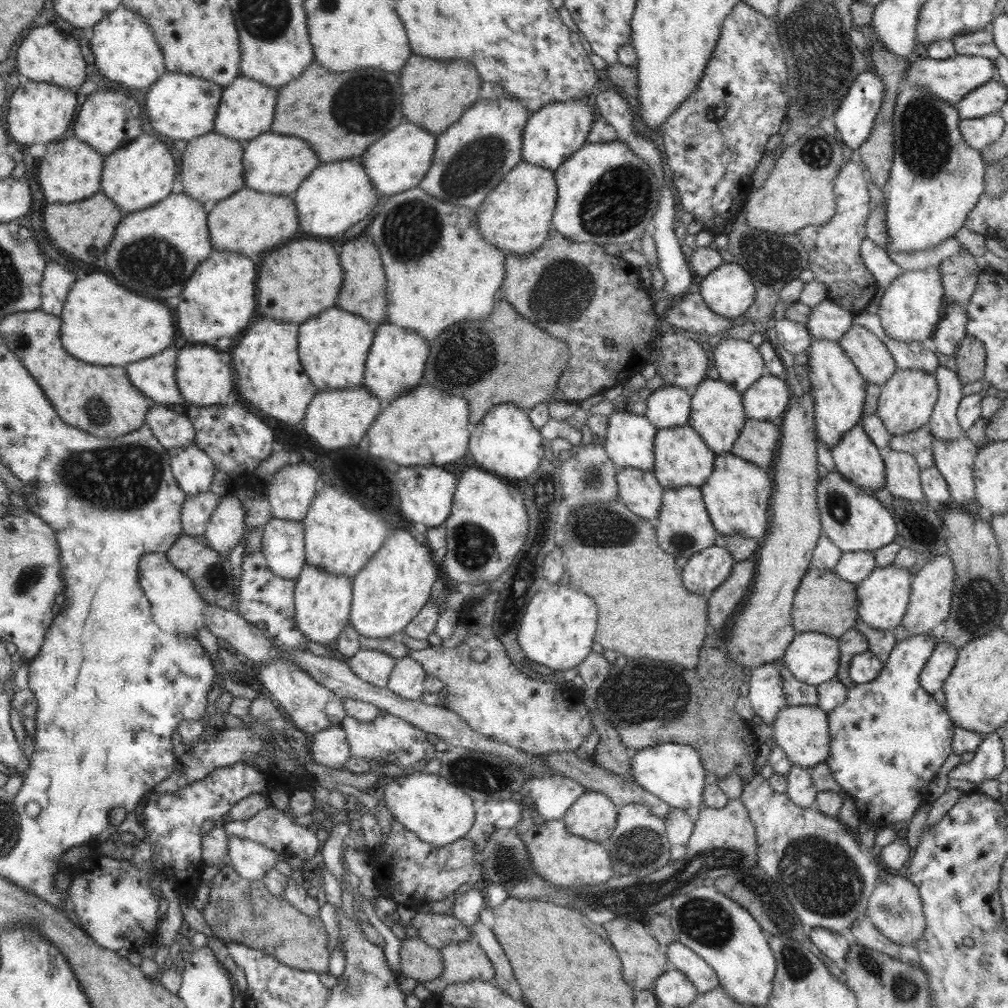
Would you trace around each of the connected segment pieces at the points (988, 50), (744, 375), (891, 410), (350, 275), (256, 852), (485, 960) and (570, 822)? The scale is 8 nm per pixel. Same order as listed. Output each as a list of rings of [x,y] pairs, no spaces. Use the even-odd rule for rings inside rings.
[[[989,28],[963,35],[957,34],[951,41],[958,54],[982,56],[990,60],[995,60],[1001,55]]]
[[[722,339],[713,351],[714,358],[712,362],[719,372],[720,380],[738,390],[741,394],[766,373],[762,355],[749,340]]]
[[[897,368],[889,379],[881,387],[875,414],[894,437],[922,428],[930,420],[940,391],[935,376],[920,369]]]
[[[352,240],[340,248],[340,264],[344,270],[344,284],[335,302],[335,306],[361,316],[366,322],[373,325],[387,322],[387,278],[384,272],[380,254],[372,240]]]
[[[228,834],[228,840],[228,863],[242,878],[260,880],[275,868],[279,856],[263,844],[233,834]]]
[[[475,941],[451,942],[439,949],[443,958],[444,970],[437,978],[424,984],[424,988],[440,993],[454,982],[482,980],[493,982],[494,968],[486,953]]]
[[[586,791],[568,808],[562,820],[568,832],[601,843],[614,832],[619,809],[605,794]]]

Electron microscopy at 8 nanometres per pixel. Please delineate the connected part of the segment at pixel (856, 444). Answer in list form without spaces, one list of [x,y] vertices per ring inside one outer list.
[[[859,422],[831,449],[835,470],[862,490],[875,494],[885,486],[884,454],[866,434]]]

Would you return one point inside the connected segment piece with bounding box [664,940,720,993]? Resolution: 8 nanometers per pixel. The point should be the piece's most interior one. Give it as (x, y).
(682, 958)

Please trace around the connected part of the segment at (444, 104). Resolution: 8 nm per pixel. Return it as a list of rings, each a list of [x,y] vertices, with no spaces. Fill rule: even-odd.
[[[410,56],[400,70],[402,84],[402,113],[404,121],[418,124],[418,127],[432,134],[444,133],[451,124],[457,122],[479,99],[482,80],[474,66],[466,60],[430,60],[422,56]]]

